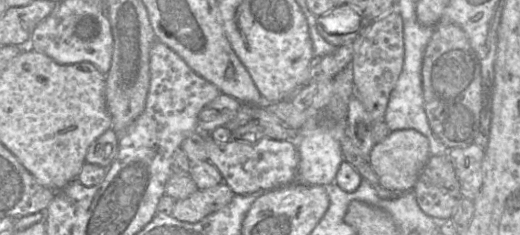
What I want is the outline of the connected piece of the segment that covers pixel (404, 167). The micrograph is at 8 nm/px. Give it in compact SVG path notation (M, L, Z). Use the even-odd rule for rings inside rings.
M403 129L390 132L382 142L375 144L369 155L369 162L384 186L398 193L405 193L413 190L430 156L428 138L417 130Z

